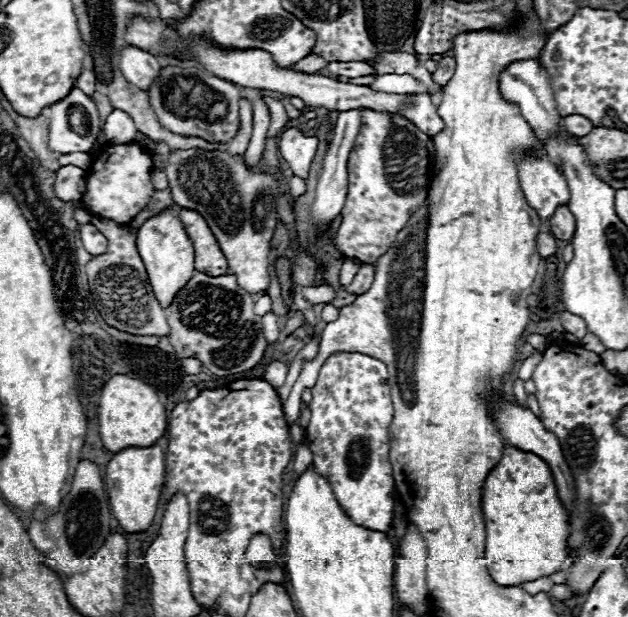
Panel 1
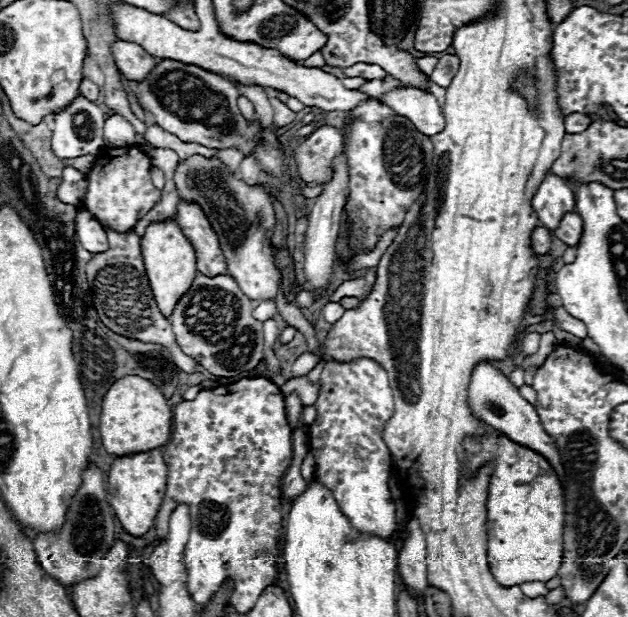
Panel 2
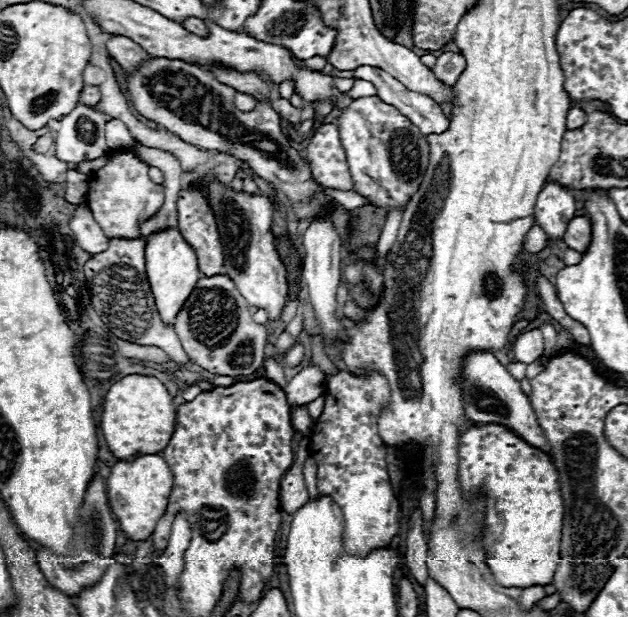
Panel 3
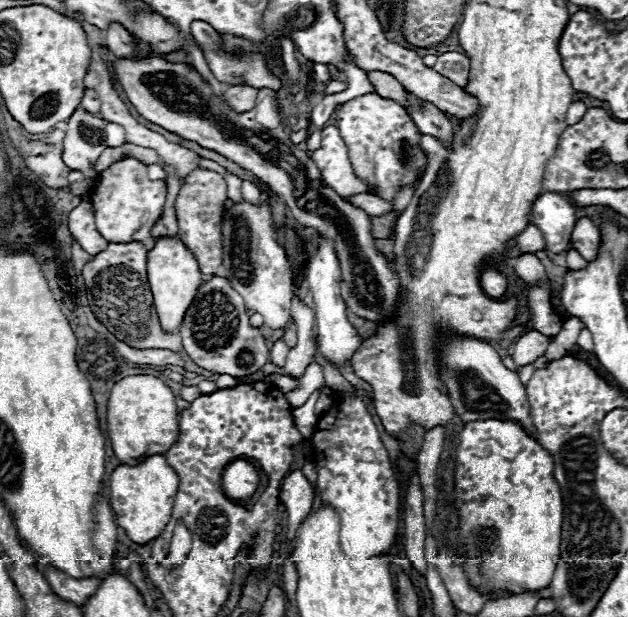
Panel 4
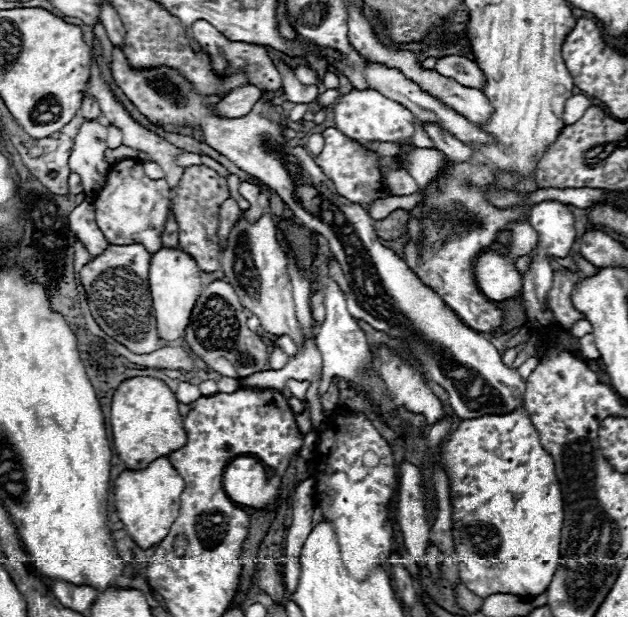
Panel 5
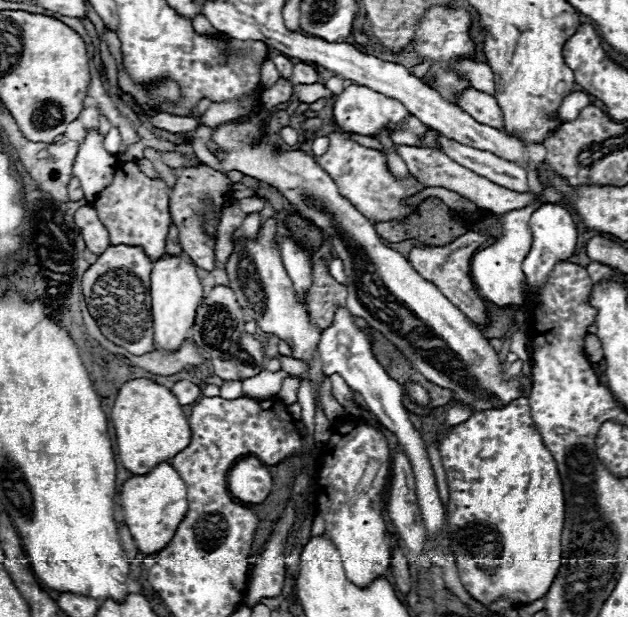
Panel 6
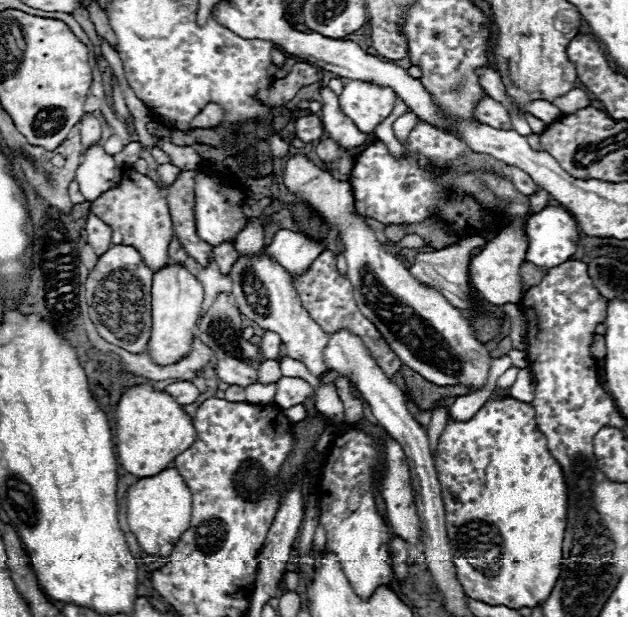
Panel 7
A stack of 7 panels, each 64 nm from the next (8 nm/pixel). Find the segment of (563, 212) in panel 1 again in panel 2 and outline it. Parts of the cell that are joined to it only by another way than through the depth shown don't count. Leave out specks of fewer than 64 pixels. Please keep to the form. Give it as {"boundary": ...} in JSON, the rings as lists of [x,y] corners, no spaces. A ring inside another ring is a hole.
{"boundary":[[[576,212],[564,214],[560,220],[560,226],[554,230],[554,236],[566,242],[568,246],[576,246],[580,240],[580,234],[582,234],[582,220]]]}

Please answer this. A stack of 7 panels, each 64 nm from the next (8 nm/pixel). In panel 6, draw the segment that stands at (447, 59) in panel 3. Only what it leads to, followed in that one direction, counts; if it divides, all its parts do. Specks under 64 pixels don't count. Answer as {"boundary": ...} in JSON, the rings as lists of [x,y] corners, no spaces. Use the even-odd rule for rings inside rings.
{"boundary":[[[474,60],[450,62],[450,70],[460,72],[460,76],[468,80],[474,90],[494,94],[494,76],[484,62],[474,62]]]}

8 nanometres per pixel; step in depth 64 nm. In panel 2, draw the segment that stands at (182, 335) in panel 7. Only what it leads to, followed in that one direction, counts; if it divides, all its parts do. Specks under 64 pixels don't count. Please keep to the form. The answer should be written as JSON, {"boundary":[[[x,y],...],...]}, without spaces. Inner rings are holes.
{"boundary":[[[166,220],[166,222],[152,222],[144,236],[140,238],[140,248],[144,256],[144,266],[146,266],[146,276],[150,280],[154,298],[158,302],[158,308],[164,316],[170,316],[178,298],[190,288],[192,280],[196,278],[196,254],[194,246],[188,242],[188,238],[182,234],[178,222]]]}

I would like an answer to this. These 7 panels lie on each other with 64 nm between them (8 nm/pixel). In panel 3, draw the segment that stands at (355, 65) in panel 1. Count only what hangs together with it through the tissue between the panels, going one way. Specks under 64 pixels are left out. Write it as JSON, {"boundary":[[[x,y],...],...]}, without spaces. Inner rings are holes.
{"boundary":[[[360,66],[352,70],[354,78],[368,80],[376,86],[378,96],[386,102],[392,104],[400,114],[408,116],[418,130],[428,136],[428,134],[442,134],[448,128],[448,118],[442,112],[440,104],[434,102],[430,96],[412,92],[404,88],[396,78],[392,78],[388,72],[372,66]]]}

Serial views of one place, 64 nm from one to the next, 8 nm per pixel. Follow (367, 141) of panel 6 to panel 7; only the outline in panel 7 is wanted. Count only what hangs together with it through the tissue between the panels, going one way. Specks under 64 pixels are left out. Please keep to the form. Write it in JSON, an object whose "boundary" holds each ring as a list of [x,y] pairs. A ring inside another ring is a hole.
{"boundary":[[[320,88],[322,98],[322,122],[324,130],[334,142],[340,142],[344,146],[362,146],[366,142],[366,134],[362,134],[342,112],[338,106],[338,96],[330,88]]]}

